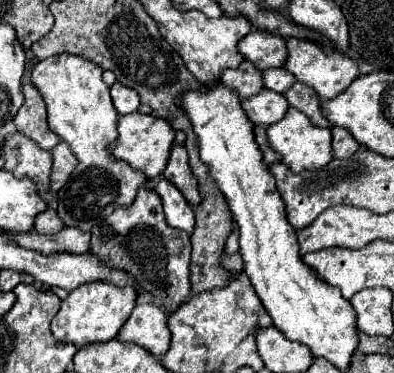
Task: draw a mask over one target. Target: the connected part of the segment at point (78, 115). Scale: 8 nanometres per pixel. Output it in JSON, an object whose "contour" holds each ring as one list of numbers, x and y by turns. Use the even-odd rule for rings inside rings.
{"contour":[[54,55,34,67,32,83,46,99,50,129,70,145,78,159,66,187,58,191,58,215,66,227,90,231,98,219,104,219,114,209,130,207,138,189,148,185,148,177,142,171,134,171,128,163,118,161,108,149,118,139,116,125,120,115,112,105,110,87,102,81,102,69,98,65,78,55]]}

